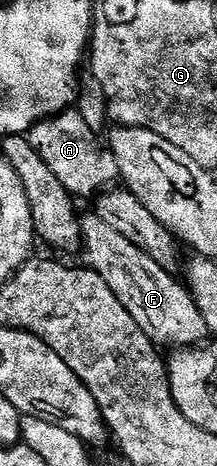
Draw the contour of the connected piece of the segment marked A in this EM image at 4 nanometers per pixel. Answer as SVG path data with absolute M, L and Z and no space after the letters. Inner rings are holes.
M67 110L59 116L47 116L39 124L31 126L28 135L32 142L32 150L36 150L40 158L44 158L52 174L56 174L60 182L64 182L71 196L94 198L119 183L116 158L103 145L102 148L98 145L99 133L94 132L92 126L88 126L88 122L84 122L77 110Z

